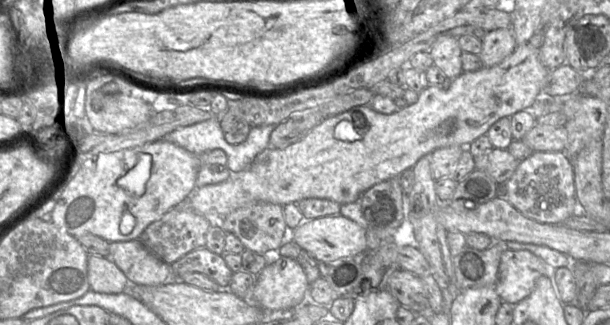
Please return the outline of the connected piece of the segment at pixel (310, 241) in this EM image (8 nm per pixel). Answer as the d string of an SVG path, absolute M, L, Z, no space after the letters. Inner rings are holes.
M340 215L304 220L288 232L288 237L307 251L317 262L332 262L357 255L367 249L366 228Z

